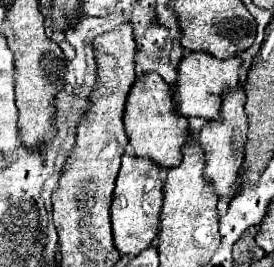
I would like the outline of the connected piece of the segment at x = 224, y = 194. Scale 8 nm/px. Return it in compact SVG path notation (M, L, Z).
M239 86L233 92L225 92L223 96L223 114L221 120L213 120L205 124L199 132L199 142L205 152L205 178L213 192L219 196L219 200L229 202L239 184L241 184L241 168L245 162L245 142L247 142L247 116L243 112L245 106L245 92Z

